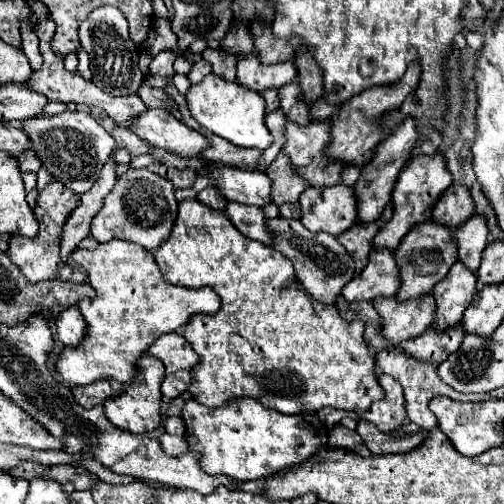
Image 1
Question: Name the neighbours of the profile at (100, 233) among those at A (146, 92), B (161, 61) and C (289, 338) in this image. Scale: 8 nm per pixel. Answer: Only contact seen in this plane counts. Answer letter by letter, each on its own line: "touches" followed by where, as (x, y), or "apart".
A: apart
B: apart
C: touches (171, 228)

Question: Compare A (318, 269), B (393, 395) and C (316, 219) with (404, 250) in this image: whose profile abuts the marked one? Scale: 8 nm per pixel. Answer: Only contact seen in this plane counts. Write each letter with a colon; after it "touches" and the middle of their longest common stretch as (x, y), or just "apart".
A: apart
B: apart
C: apart

